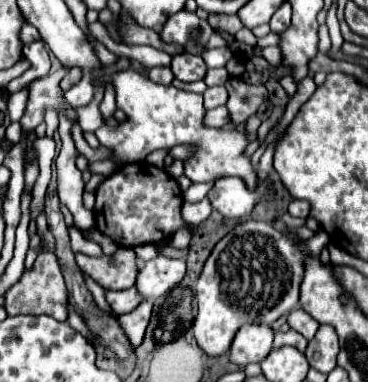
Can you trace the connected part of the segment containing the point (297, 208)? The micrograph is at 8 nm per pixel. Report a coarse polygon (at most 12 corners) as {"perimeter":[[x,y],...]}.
{"perimeter":[[293,199],[289,203],[289,215],[307,217],[307,201]]}

